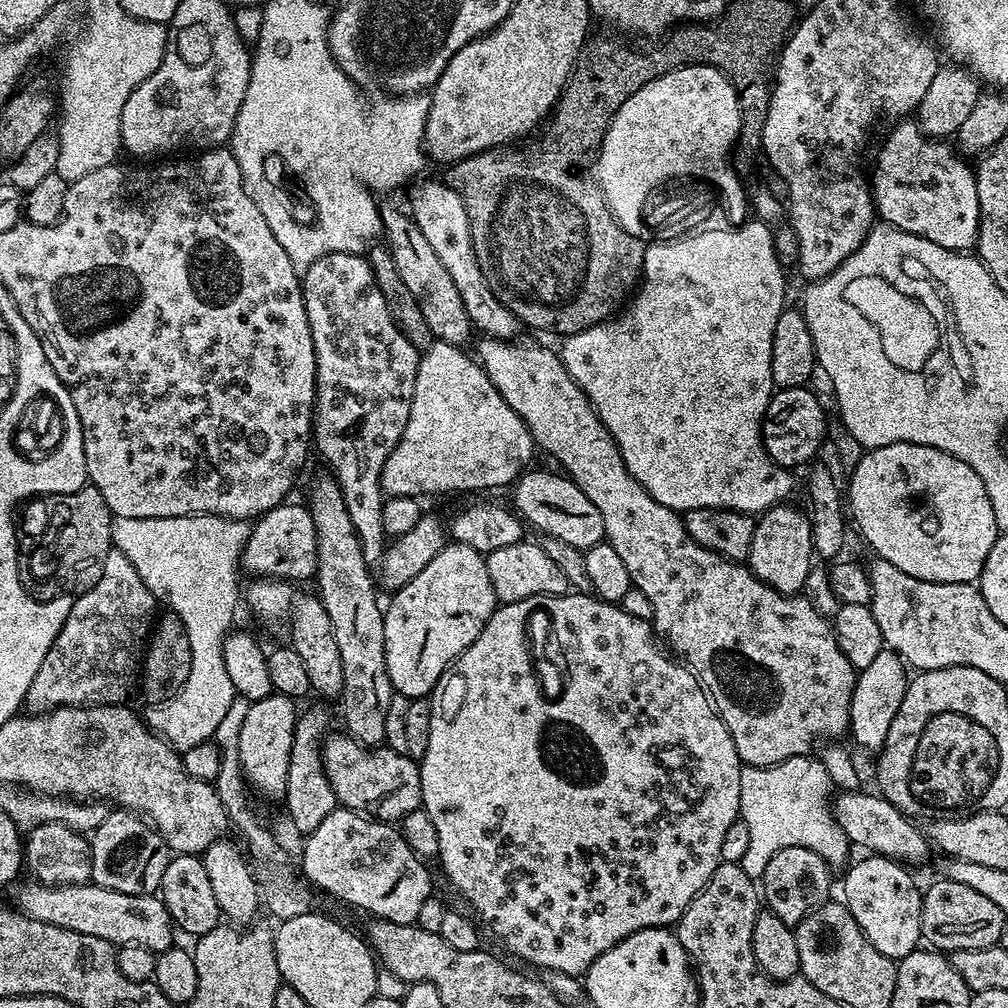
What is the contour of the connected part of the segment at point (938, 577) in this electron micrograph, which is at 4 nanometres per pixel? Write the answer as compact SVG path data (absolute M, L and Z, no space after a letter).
M894 442L894 446L867 449L851 472L848 488L846 484L846 508L851 523L852 520L856 523L861 538L876 551L873 553L879 559L894 562L902 574L910 574L926 582L971 584L979 581L982 566L986 566L986 554L990 554L990 546L994 546L998 529L994 506L990 506L990 494L986 494L982 478L978 478L966 462L934 446Z

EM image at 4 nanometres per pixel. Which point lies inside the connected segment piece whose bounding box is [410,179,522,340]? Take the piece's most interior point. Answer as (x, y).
(438, 210)

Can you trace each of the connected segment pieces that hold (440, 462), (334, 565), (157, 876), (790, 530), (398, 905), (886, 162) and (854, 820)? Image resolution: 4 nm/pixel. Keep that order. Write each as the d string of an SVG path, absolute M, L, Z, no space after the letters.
M434 342L428 348L423 349L418 374L414 382L410 422L406 422L406 430L402 430L402 438L398 442L398 446L394 446L390 458L386 458L386 466L382 466L380 487L384 489L388 496L425 498L424 496L436 496L439 492L480 492L483 488L500 488L503 484L509 483L508 485L511 485L519 480L525 469L531 465L528 463L532 460L532 452L534 453L534 441L526 422L522 422L522 418L518 414L514 414L514 410L510 410L510 406L506 406L506 402L502 398L502 394L498 394L494 382L490 382L490 378L484 373L479 363L471 355L468 357L464 351L463 347L443 342Z
M324 470L324 473L321 474L321 476L316 476L313 478L312 481L308 484L308 500L306 499L306 507L308 509L308 512L310 515L313 516L313 522L314 522L314 530L317 532L317 566L316 566L316 572L314 575L314 583L316 582L317 586L320 587L318 589L318 595L320 598L320 601L322 602L322 606L326 610L326 615L330 618L330 627L334 630L334 638L336 640L336 643L338 645L338 655L342 658L342 686L344 687L343 690L340 691L340 695L338 697L338 703L340 703L340 708L342 711L344 711L344 724L343 727L346 729L348 735L353 736L353 738L358 741L359 744L366 744L369 746L380 746L384 744L384 735L386 734L386 714L390 711L390 698L394 694L392 691L392 683L390 682L390 674L386 674L386 634L384 633L384 608L382 607L382 604L379 604L378 601L376 601L376 592L378 593L377 585L374 583L374 576L372 573L372 576L370 573L370 566L365 563L364 561L364 555L362 554L362 546L360 545L360 539L358 538L358 534L354 530L354 526L350 522L350 513L346 510L346 502L342 498L342 490L338 486L338 482L336 481L336 477L332 475L331 471Z
M127 810L109 811L107 818L91 833L91 883L111 892L151 896L159 893L162 874L170 859L168 843L143 816Z
M788 502L776 504L767 512L759 513L754 526L754 542L750 542L746 561L747 568L759 580L766 582L784 596L803 593L808 583L808 575L814 567L811 519L790 505Z
M338 806L322 821L318 830L307 833L305 840L308 841L304 844L303 879L313 889L321 888L322 891L329 892L334 899L369 912L369 917L399 924L415 924L422 902L426 902L426 898L433 895L432 876L428 873L429 865L416 856L414 850L410 850L410 846L406 846L399 827L391 823L374 820L370 816Z
M904 118L897 124L881 142L876 165L870 168L877 217L891 228L938 242L946 250L971 253L977 247L980 225L975 171L947 139L926 135L915 119Z
M866 790L840 792L832 804L832 813L836 815L838 826L842 826L849 845L856 847L857 844L865 848L865 853L885 856L905 866L922 863L930 853L930 845L923 831L919 827L916 829L912 825L915 823L884 796L871 796Z

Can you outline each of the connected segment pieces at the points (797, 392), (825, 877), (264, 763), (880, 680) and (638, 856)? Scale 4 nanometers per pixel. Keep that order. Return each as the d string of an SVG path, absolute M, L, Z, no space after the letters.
M808 386L782 388L773 391L772 401L768 403L762 425L764 448L772 461L782 468L796 470L799 464L811 465L824 440L824 408L810 389Z
M802 846L778 850L778 854L770 858L762 877L762 900L767 911L773 912L787 924L800 924L802 918L806 918L829 899L832 872L830 865L821 856L814 854L814 850L806 850Z
M275 694L253 700L246 710L246 719L238 734L240 771L247 787L268 800L283 801L286 778L290 774L290 746L294 742L294 726L298 715L297 701L290 696Z
M891 650L880 652L870 666L859 669L854 694L850 698L848 732L862 747L878 750L884 745L886 734L890 734L890 722L894 722L894 714L898 714L898 706L902 706L902 698L906 698L909 679L909 669L900 655Z
M573 591L571 594L562 596L531 596L522 602L513 604L500 604L486 626L474 638L474 642L462 655L453 660L452 665L445 670L442 678L436 683L436 687L430 693L432 713L430 714L430 742L426 745L426 754L418 761L420 765L420 777L422 778L422 806L426 814L430 814L434 821L434 830L438 830L438 850L440 851L438 863L444 867L448 880L468 899L468 904L473 908L475 919L485 929L489 928L514 955L536 968L545 968L545 973L561 972L567 976L583 977L588 967L597 960L610 946L622 942L622 938L630 938L643 928L668 928L675 925L682 918L686 906L694 902L696 895L708 885L710 874L722 863L720 856L724 852L724 839L732 828L732 823L737 823L740 815L740 770L741 762L738 758L738 750L734 750L734 738L730 738L730 730L718 718L716 708L708 700L708 693L702 690L696 675L691 668L677 662L667 651L660 652L656 645L657 637L651 623L642 618L634 618L634 614L626 614L626 610L619 604L610 604L607 600L601 600L595 594L585 594Z

